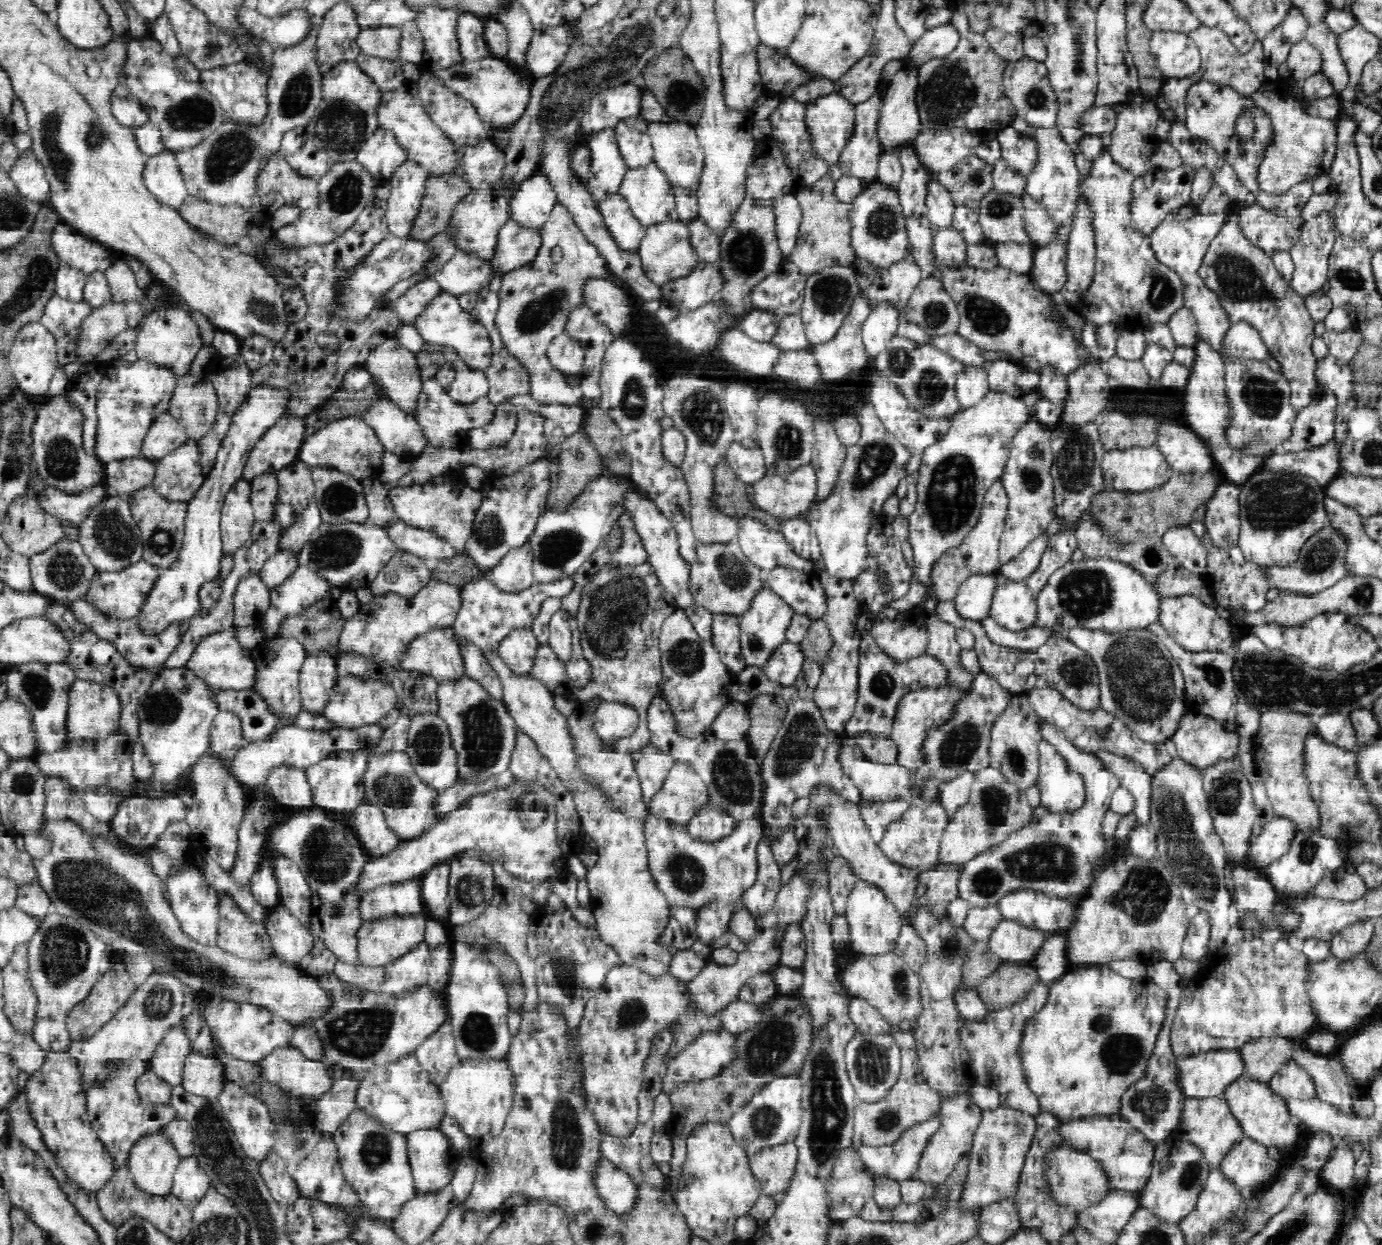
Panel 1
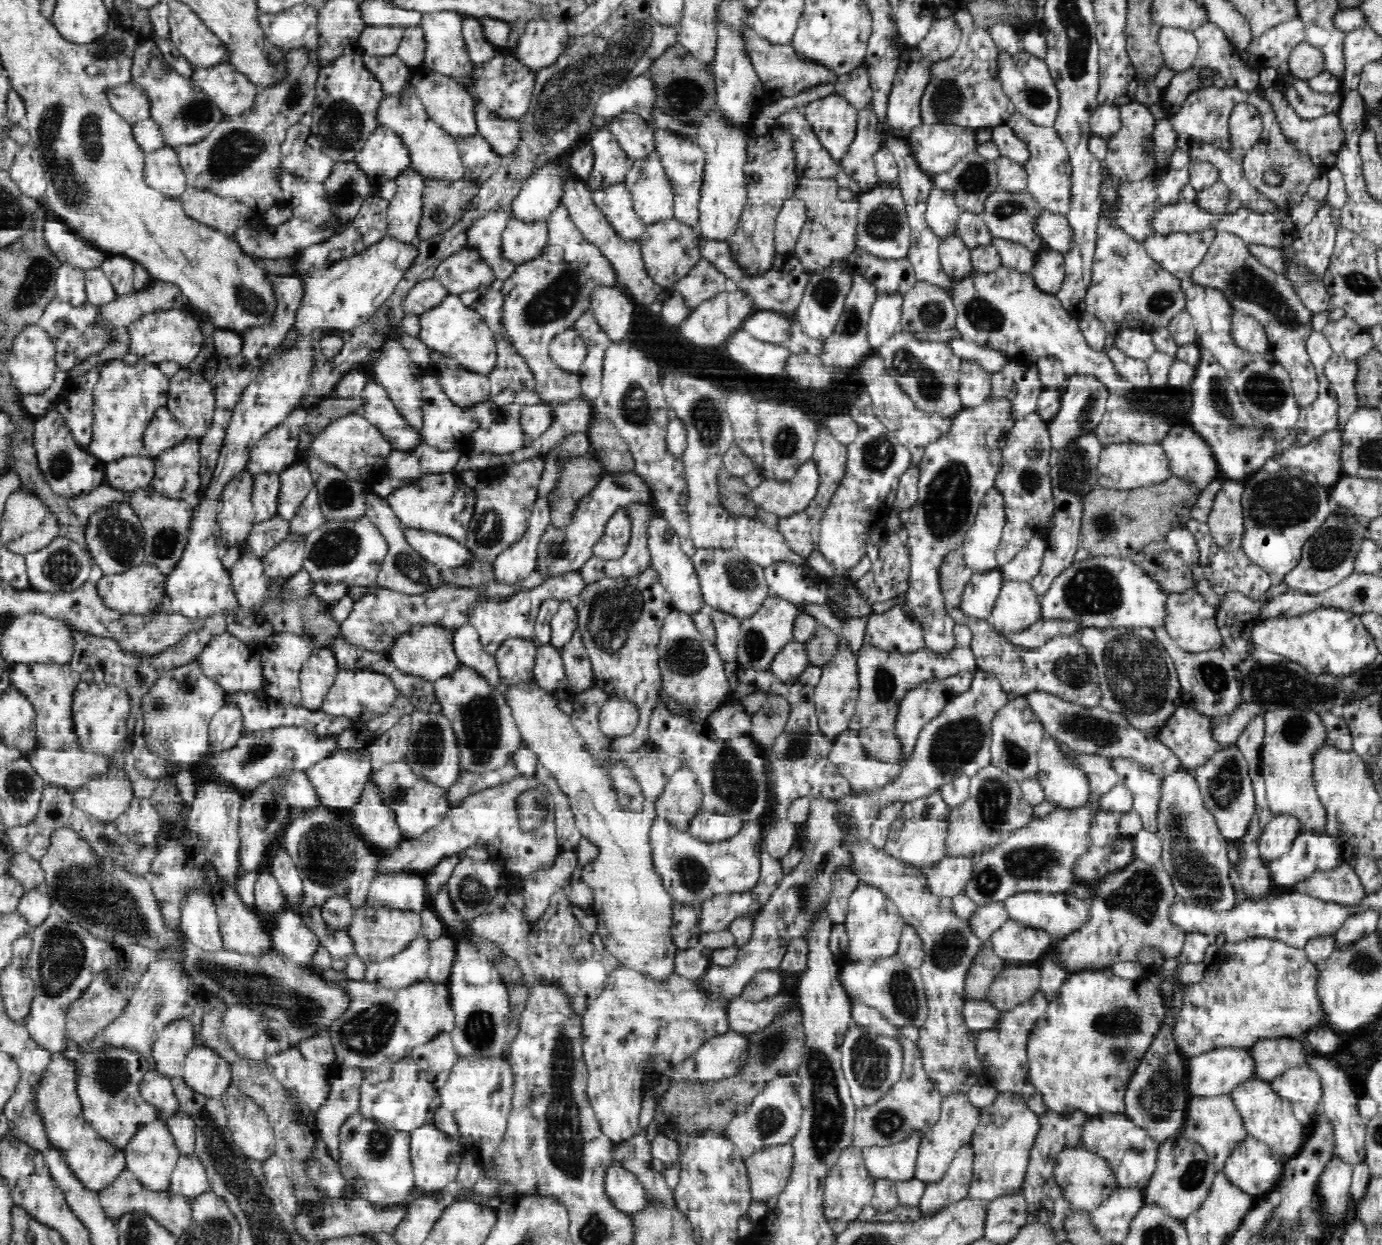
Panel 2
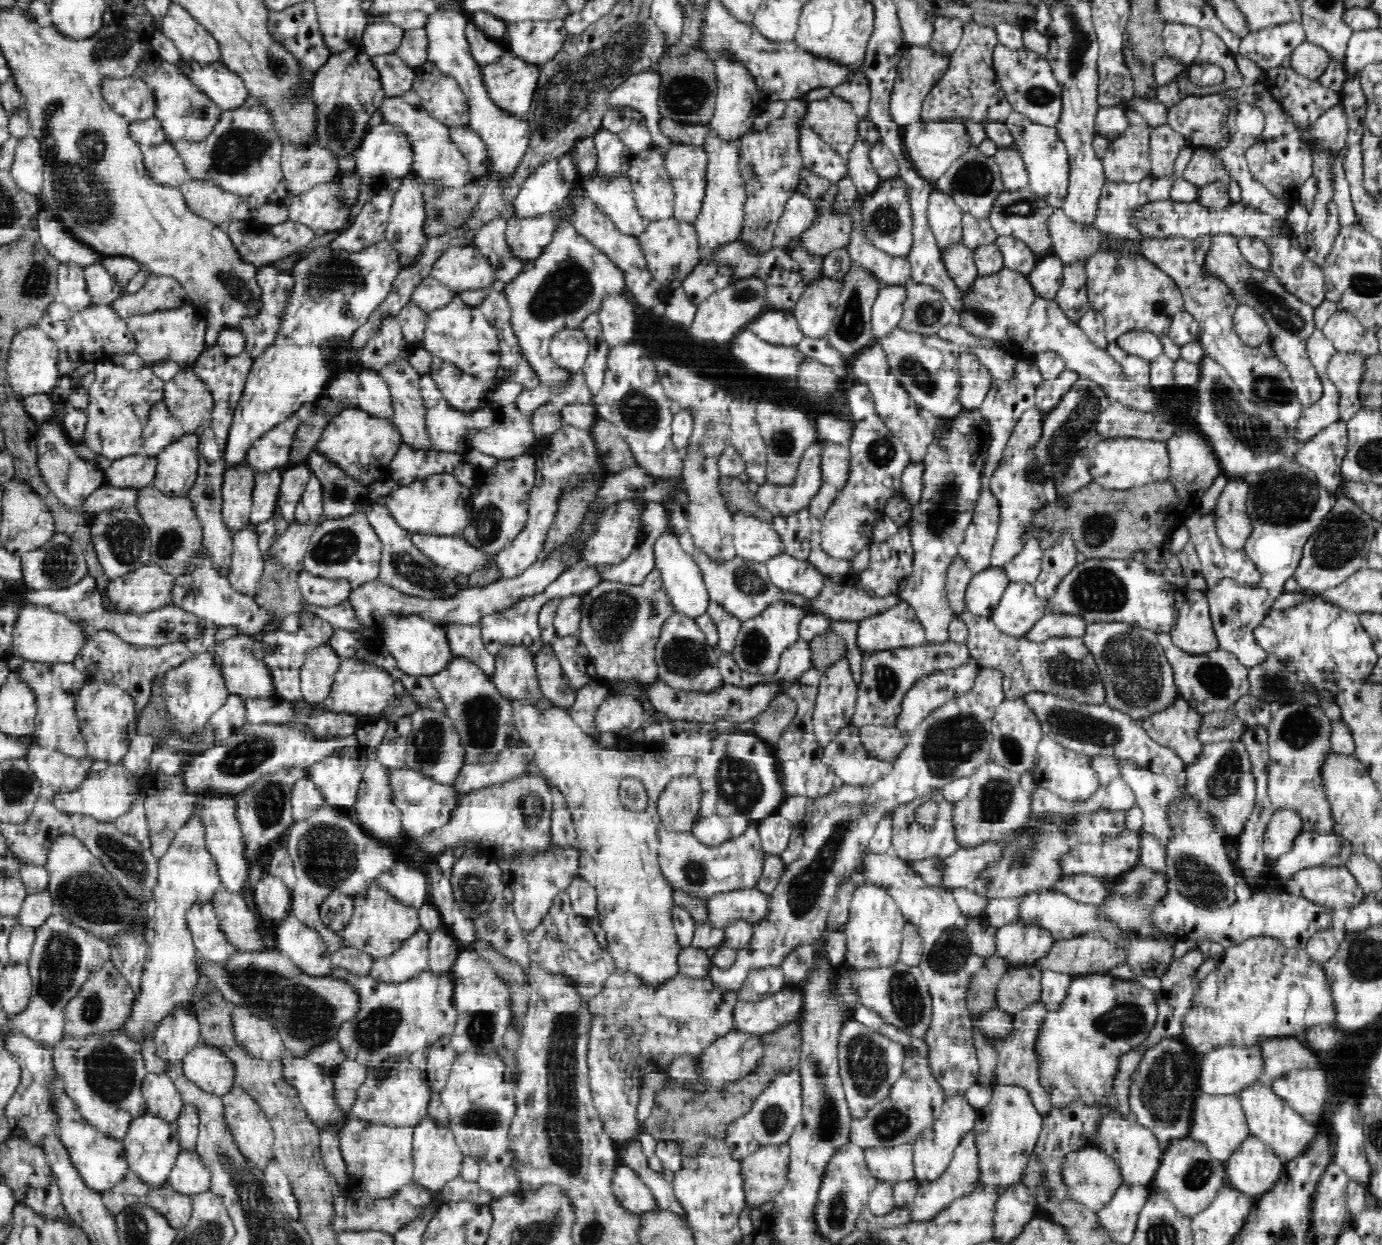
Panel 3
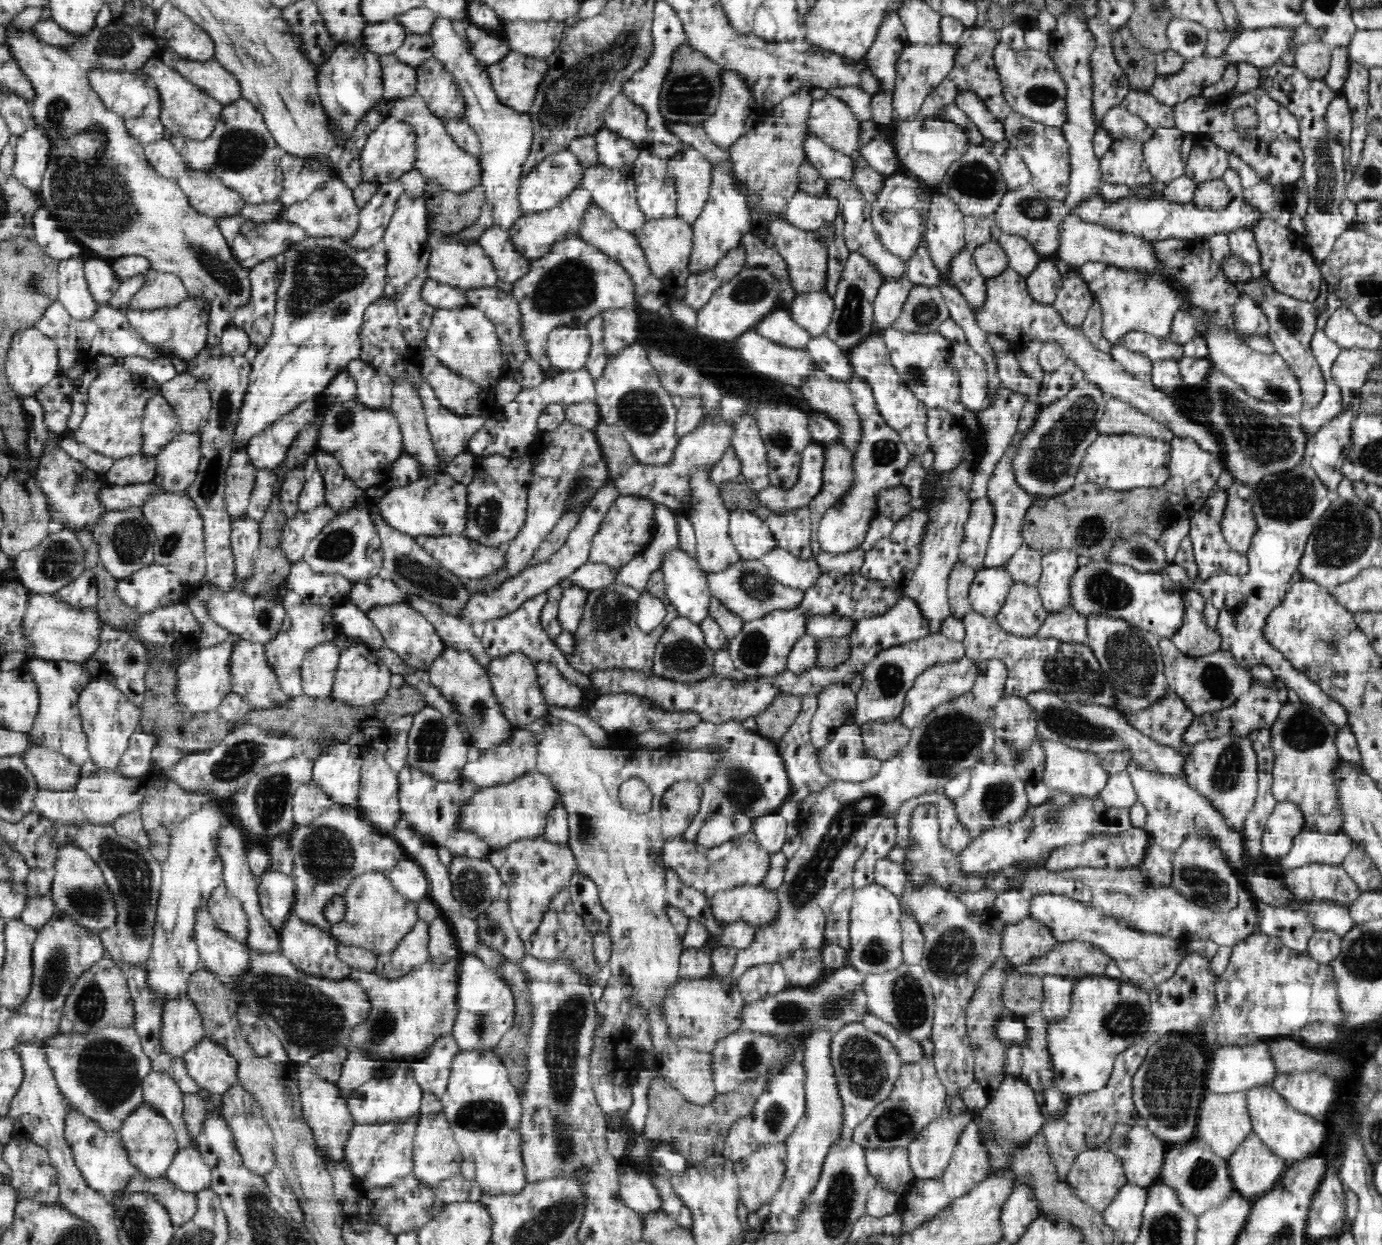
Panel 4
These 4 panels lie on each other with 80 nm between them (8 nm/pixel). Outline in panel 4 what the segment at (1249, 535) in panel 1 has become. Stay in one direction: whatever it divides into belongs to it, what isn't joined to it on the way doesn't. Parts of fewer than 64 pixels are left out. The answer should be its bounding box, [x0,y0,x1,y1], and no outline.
[1192,462,1348,728]

